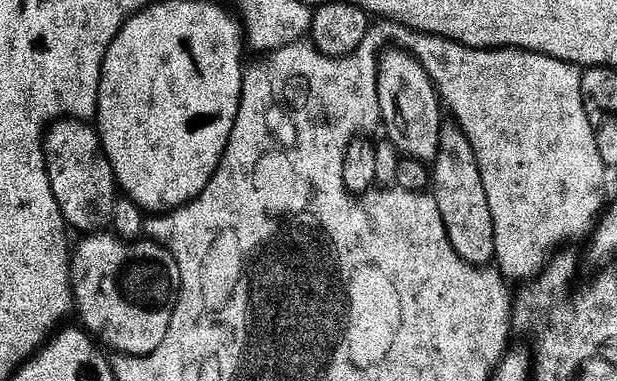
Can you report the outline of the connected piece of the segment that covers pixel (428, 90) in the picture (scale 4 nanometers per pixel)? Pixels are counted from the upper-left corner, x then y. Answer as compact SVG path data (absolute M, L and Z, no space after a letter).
M397 46L381 53L378 62L378 97L381 127L386 128L385 139L391 140L403 157L411 156L428 166L433 165L440 150L444 105L432 78L417 56Z

